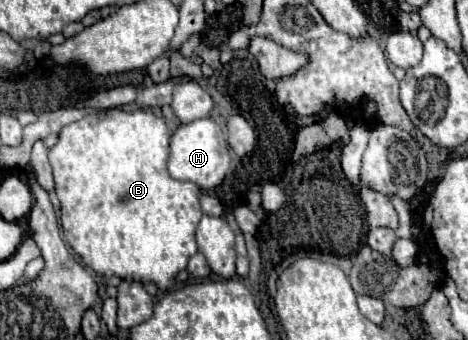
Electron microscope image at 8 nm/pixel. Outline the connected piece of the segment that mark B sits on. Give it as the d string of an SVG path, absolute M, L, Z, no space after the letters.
M108 110L104 114L88 114L78 122L72 122L68 126L62 128L60 132L60 140L54 148L50 148L50 164L54 170L54 184L56 184L56 196L60 200L60 222L64 228L64 236L66 242L74 248L74 252L82 258L82 262L92 268L96 274L100 276L118 276L122 280L128 282L138 282L138 284L146 284L146 282L154 282L158 286L158 290L166 292L170 288L174 288L176 284L176 276L180 270L186 268L190 256L194 256L198 252L196 248L196 240L194 240L194 232L196 226L202 218L202 210L200 210L200 188L192 182L180 182L174 180L168 170L166 170L166 162L168 162L168 146L170 146L170 132L168 126L164 122L164 118L156 116L150 110L136 110L136 112L122 112L122 110Z

